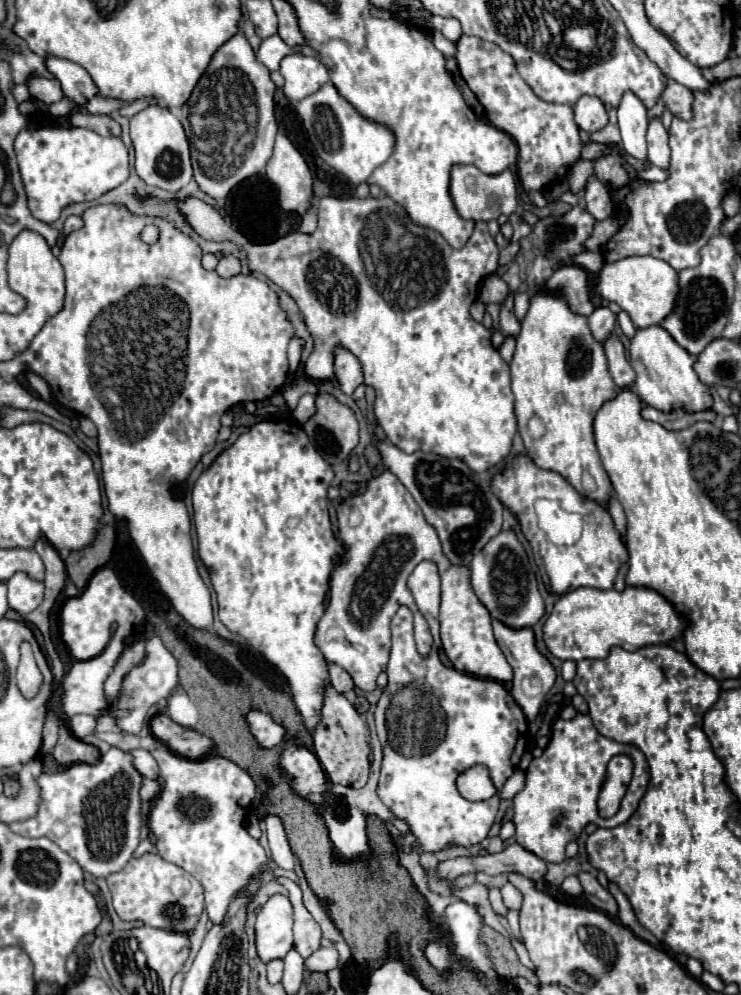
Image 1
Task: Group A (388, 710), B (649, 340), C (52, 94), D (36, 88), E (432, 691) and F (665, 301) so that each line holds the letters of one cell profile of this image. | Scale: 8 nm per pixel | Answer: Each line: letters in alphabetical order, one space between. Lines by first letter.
A E
B
C D
F

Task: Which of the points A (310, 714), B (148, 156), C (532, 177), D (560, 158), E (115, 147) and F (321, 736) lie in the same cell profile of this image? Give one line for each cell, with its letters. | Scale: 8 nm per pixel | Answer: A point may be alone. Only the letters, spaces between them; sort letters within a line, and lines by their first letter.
A
B
C D
E
F

